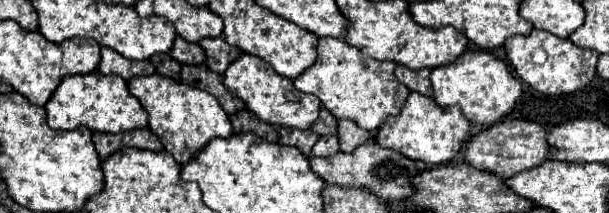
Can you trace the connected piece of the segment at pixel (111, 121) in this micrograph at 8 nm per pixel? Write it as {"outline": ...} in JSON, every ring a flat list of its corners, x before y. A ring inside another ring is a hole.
{"outline":[[91,72,85,76,69,76,63,78,49,102,45,104,47,110,47,124,53,130,75,130,79,126,87,126,93,132,109,132,109,134,119,134,119,132,129,132,135,128,145,128,147,126,147,112,141,108,139,100,127,92,127,82,121,76,105,76,101,72]]}

